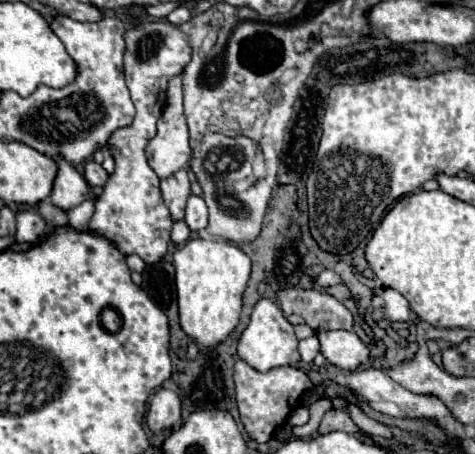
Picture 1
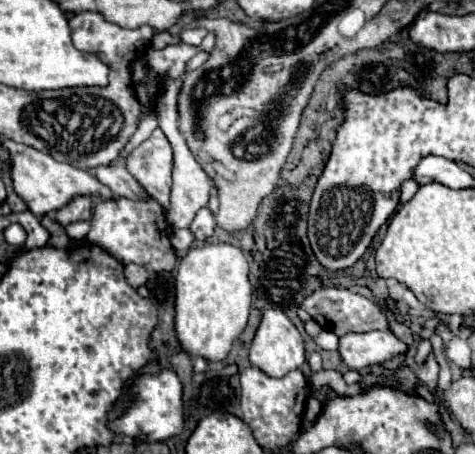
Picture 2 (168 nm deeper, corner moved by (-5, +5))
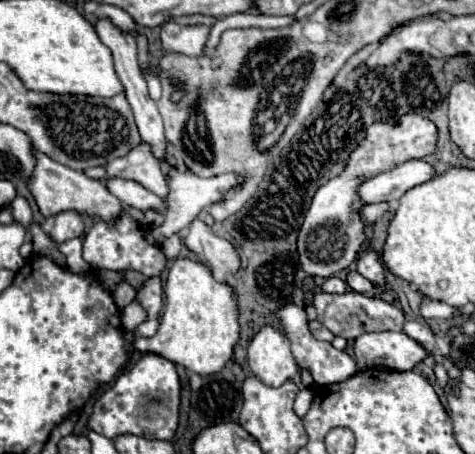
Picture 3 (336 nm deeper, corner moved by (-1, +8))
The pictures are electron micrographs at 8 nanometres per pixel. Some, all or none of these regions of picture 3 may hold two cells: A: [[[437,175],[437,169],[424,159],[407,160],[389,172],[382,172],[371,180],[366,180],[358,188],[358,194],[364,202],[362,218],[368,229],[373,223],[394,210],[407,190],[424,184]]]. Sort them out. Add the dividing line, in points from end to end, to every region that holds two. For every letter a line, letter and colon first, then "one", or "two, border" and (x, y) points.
A: two, border (393, 204), (383, 200), (364, 205)

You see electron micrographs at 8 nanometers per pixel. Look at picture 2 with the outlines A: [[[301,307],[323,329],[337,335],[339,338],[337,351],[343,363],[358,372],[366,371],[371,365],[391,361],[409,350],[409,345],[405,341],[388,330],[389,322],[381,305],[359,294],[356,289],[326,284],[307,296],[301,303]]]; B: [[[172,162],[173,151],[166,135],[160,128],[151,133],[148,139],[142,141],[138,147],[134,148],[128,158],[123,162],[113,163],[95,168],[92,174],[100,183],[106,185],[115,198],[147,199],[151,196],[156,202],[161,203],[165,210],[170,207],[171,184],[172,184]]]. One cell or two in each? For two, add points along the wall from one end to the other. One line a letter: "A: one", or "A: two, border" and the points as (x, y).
A: two, border (387, 330), (350, 331), (339, 338)
B: two, border (123, 162), (128, 172), (149, 195)

